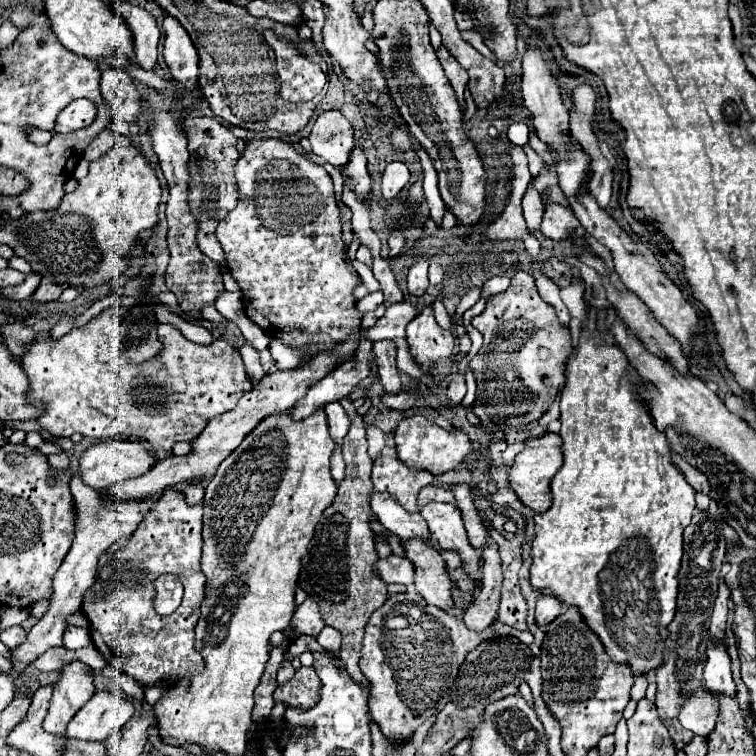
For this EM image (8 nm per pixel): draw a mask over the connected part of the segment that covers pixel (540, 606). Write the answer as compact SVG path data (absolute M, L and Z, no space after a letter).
M546 593L546 595L542 595L538 599L538 603L536 603L536 623L540 627L544 627L550 621L554 621L560 613L562 613L562 603L558 601L558 597Z

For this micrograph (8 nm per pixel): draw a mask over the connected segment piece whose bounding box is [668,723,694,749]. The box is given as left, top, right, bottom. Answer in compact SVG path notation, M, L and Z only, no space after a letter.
M674 723L672 727L668 727L670 729L670 735L672 735L672 739L674 739L674 743L676 743L676 749L684 749L684 745L694 737L690 731L686 731L680 723Z

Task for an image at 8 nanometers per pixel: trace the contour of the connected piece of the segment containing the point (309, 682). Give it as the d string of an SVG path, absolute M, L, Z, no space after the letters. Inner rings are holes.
M300 667L294 677L276 689L274 701L284 701L290 707L308 709L318 701L318 675L312 667Z

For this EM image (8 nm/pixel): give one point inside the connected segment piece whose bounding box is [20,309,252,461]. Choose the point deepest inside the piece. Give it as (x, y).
(87, 386)

